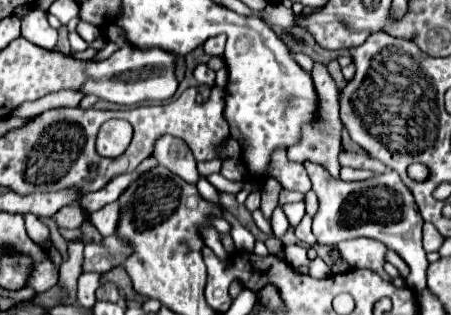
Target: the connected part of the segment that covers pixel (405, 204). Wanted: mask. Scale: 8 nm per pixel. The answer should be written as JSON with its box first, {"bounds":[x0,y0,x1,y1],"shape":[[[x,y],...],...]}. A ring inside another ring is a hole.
{"bounds":[304,162,428,293],"shape":[[[304,162],[310,175],[312,189],[320,199],[320,209],[312,223],[312,233],[316,235],[318,245],[340,243],[354,237],[374,237],[394,249],[410,267],[410,289],[420,293],[426,289],[426,269],[428,259],[422,249],[422,215],[414,203],[412,193],[400,181],[400,175],[376,175],[368,181],[346,183],[341,179],[332,179],[332,175],[318,163]]]}

